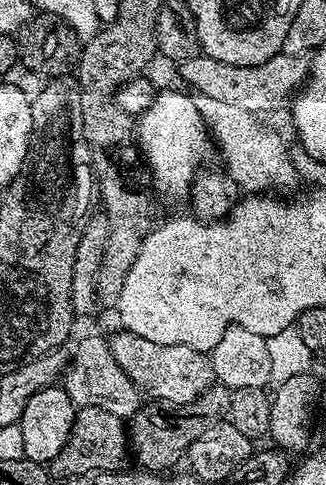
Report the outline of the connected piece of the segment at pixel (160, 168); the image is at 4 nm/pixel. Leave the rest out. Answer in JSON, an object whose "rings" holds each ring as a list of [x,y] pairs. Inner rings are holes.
{"rings":[[[156,91],[149,110],[138,117],[137,140],[139,136],[139,148],[147,159],[147,168],[151,171],[156,190],[163,196],[186,201],[190,197],[192,184],[207,164],[205,162],[211,152],[213,156],[213,140],[197,110],[195,96],[183,92]]]}

